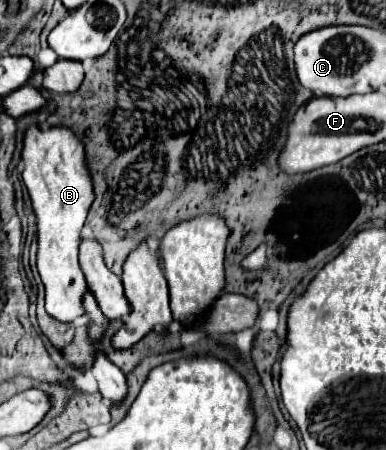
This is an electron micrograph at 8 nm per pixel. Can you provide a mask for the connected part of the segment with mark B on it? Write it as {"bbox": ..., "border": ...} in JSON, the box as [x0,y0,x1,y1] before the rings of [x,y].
{"bbox":[22,127,94,321],"border":[[[30,127],[24,137],[22,159],[22,179],[38,219],[36,267],[46,289],[46,311],[58,321],[74,321],[84,315],[80,299],[82,291],[86,291],[86,279],[78,265],[78,247],[88,207],[94,201],[90,173],[84,163],[84,147],[66,127]]]}

